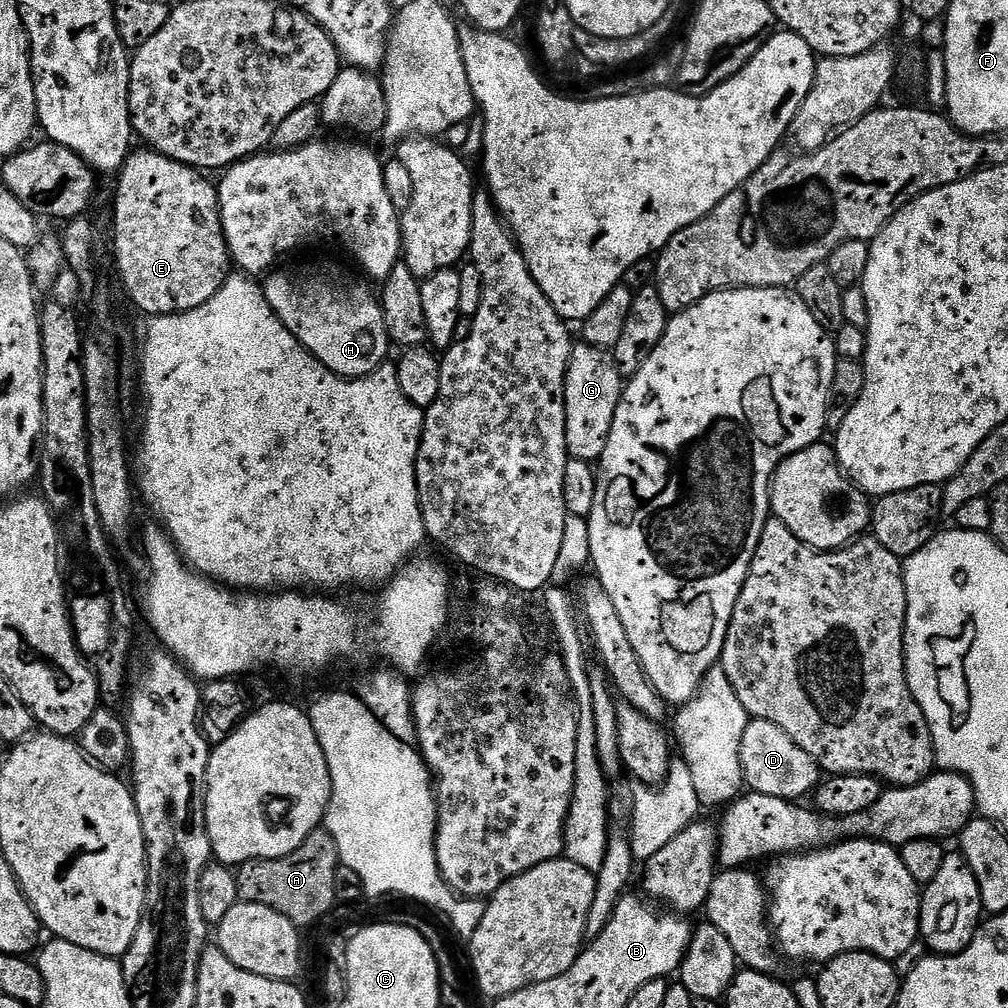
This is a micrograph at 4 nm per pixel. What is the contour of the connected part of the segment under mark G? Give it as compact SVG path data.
M583 342L577 343L570 354L570 362L566 370L566 386L564 387L566 446L571 459L599 461L600 455L606 450L606 442L610 438L610 426L614 426L614 414L620 405L621 395L622 377L611 355L603 348L595 348Z

